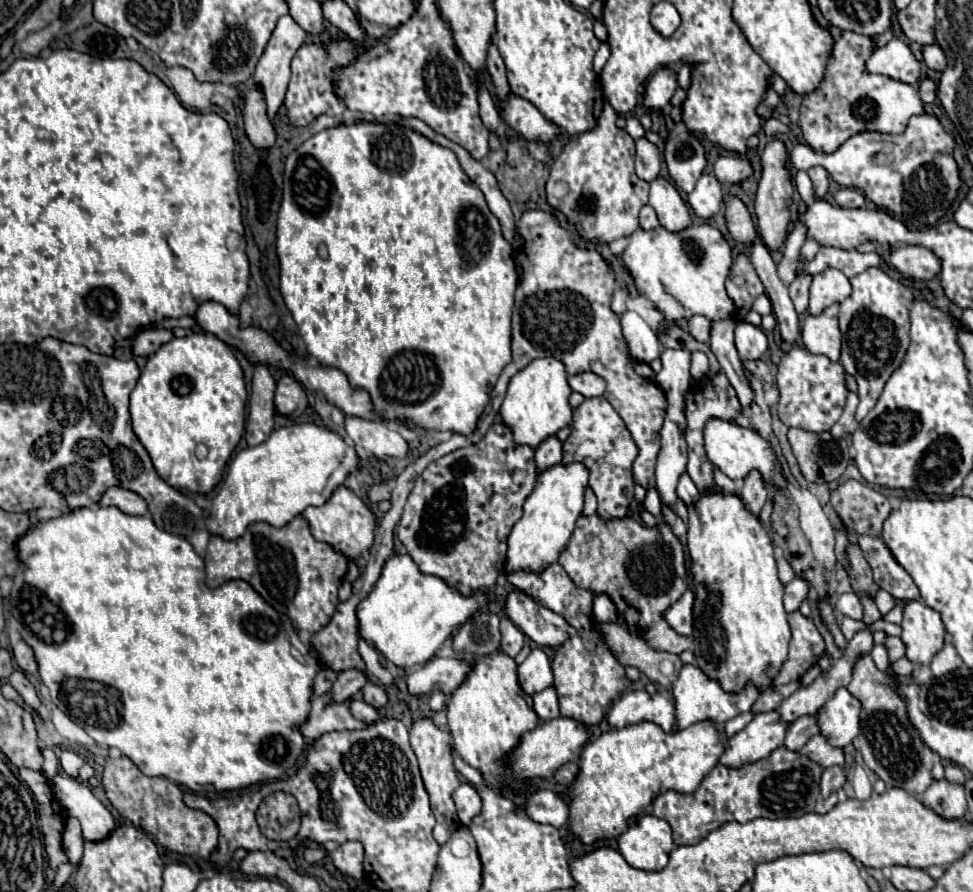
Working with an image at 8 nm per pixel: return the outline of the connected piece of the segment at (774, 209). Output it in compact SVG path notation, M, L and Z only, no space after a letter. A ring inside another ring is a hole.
M773 141L765 147L763 155L761 155L761 163L763 163L763 175L759 181L759 189L757 189L757 199L755 199L755 213L757 213L757 225L759 225L759 235L761 241L765 243L765 247L769 251L779 251L779 247L785 241L787 235L787 227L789 227L789 205L791 205L791 197L793 197L793 181L789 177L789 171L785 167L785 147L781 141Z

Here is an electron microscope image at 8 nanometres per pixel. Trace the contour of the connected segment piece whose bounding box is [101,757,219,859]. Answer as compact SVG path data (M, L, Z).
M109 757L105 761L101 783L111 805L135 827L141 827L149 837L159 841L163 847L195 859L207 859L209 853L217 847L219 831L215 821L205 811L187 807L183 803L181 789L175 783L165 781L165 777L147 777L131 759Z

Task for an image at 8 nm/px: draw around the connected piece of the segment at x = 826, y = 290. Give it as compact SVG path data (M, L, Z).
M827 269L823 273L813 275L811 281L811 295L809 295L809 313L821 315L833 303L841 303L851 295L849 279L837 271Z

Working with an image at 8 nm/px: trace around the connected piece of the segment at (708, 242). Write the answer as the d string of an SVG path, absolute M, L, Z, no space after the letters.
M693 225L689 231L681 231L677 235L665 231L665 227L657 227L653 231L637 229L619 257L633 277L637 291L655 303L665 321L675 323L693 315L703 315L711 321L735 317L733 301L725 293L725 279L733 257L731 247L719 229L711 225Z

